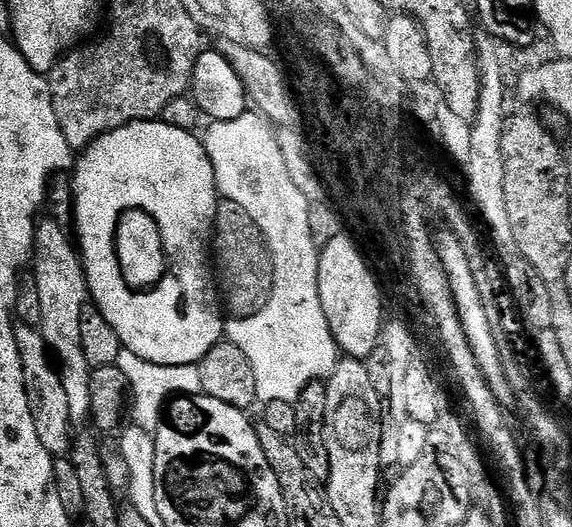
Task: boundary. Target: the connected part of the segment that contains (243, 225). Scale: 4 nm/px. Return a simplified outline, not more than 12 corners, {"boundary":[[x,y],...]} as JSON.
{"boundary":[[216,203],[214,270],[233,319],[270,300],[274,264],[242,204]]}

